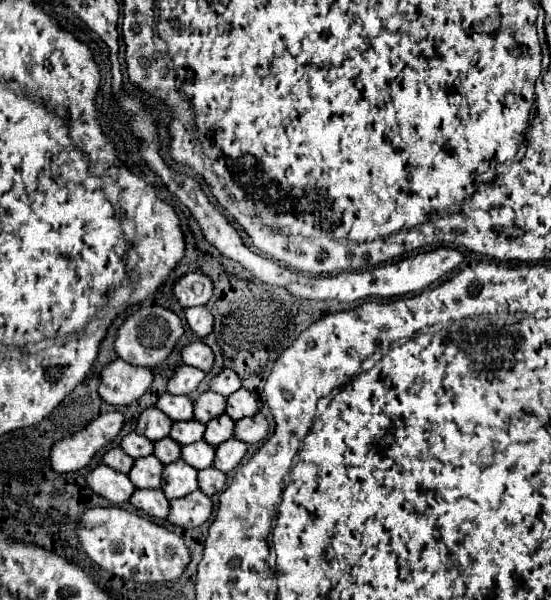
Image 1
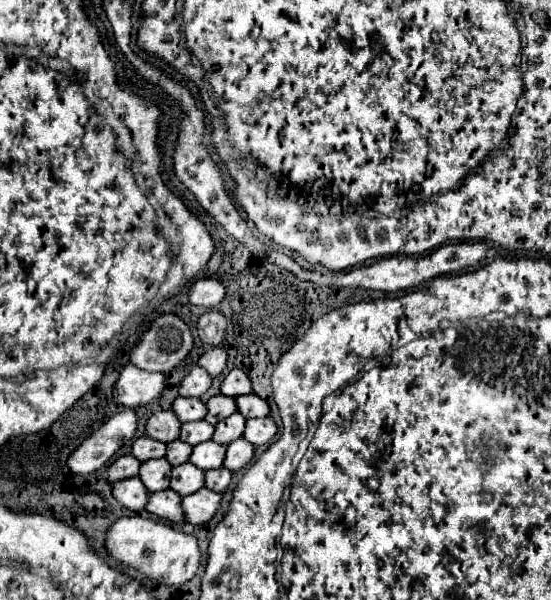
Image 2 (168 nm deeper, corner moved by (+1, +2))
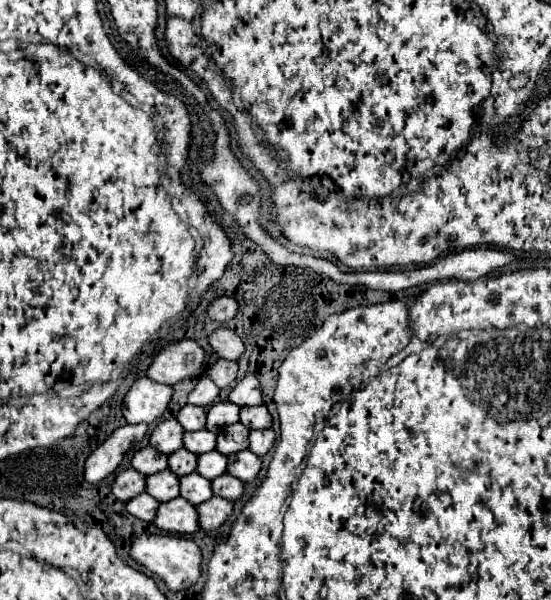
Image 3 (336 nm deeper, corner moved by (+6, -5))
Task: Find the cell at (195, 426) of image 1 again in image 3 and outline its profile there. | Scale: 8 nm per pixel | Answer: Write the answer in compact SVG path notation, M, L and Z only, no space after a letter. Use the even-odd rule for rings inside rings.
M186 431L184 433L184 447L188 447L192 453L208 453L216 449L216 433L210 431Z

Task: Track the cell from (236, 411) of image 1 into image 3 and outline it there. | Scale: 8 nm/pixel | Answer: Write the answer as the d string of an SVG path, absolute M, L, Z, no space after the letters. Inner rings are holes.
M266 405L260 407L242 407L240 411L240 421L250 429L268 429L272 427L272 415L268 413Z

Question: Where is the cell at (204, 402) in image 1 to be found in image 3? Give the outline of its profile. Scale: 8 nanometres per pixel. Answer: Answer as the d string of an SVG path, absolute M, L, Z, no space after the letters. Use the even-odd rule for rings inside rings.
M220 401L208 409L206 429L212 433L220 433L224 427L240 421L240 407L230 401Z

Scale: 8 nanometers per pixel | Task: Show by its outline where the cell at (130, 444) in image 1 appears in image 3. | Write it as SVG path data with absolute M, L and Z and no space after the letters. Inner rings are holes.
M144 447L140 449L134 459L132 459L132 467L142 473L142 475L154 475L154 473L160 473L164 469L168 469L168 455L156 451L154 447Z

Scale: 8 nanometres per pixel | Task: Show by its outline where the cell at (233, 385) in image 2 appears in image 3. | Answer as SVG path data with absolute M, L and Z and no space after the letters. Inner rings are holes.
M246 373L246 377L232 389L230 397L232 403L240 405L240 407L254 407L254 405L264 405L264 397L262 397L262 387L256 375Z

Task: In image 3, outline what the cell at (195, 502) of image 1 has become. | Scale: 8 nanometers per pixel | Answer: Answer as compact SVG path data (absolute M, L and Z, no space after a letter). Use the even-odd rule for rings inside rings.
M212 497L204 503L198 505L198 521L200 521L200 527L210 531L210 529L218 529L232 513L234 509L234 503L228 501L228 499L222 499L222 497Z

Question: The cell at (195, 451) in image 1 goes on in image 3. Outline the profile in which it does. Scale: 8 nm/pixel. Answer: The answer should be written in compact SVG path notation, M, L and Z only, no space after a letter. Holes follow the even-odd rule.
M210 451L210 453L202 453L198 455L198 473L206 479L216 479L220 477L224 471L226 471L226 465L228 465L228 457L224 457L222 453L218 451Z

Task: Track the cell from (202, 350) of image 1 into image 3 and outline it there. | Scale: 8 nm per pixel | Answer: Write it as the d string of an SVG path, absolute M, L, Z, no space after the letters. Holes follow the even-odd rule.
M220 359L216 361L214 365L210 365L208 369L208 377L212 381L216 381L216 385L220 389L226 389L230 387L234 381L236 381L236 375L238 375L238 365L234 361L226 361L226 359Z

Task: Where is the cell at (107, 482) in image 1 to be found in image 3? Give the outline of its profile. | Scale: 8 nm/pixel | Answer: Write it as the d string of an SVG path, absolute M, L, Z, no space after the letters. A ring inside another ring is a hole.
M140 493L140 497L134 497L134 501L128 501L126 503L126 509L130 515L146 521L146 523L152 523L154 517L156 517L156 511L158 511L158 501L154 497L150 497L148 493Z

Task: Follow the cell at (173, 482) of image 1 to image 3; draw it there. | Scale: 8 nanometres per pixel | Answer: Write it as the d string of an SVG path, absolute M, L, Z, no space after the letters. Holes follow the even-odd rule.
M200 473L184 475L184 477L180 477L180 495L186 501L190 501L192 505L200 505L214 495L212 483L208 479L204 479Z

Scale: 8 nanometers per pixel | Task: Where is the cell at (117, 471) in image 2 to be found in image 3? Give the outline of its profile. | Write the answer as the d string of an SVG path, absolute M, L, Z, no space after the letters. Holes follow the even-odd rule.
M126 469L118 473L112 483L112 493L124 503L144 491L146 491L146 477L142 473L136 473L134 469Z

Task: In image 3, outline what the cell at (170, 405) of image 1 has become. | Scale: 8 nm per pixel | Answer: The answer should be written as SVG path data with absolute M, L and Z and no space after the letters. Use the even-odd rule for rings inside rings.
M186 405L180 409L178 417L180 425L186 429L186 431L200 431L200 429L206 429L206 411L204 407L198 407L198 405Z

